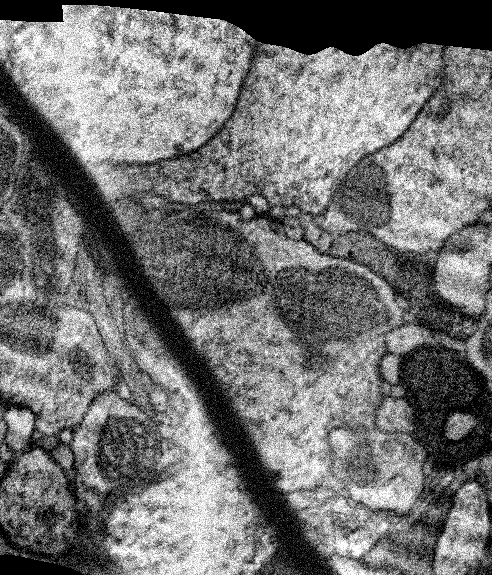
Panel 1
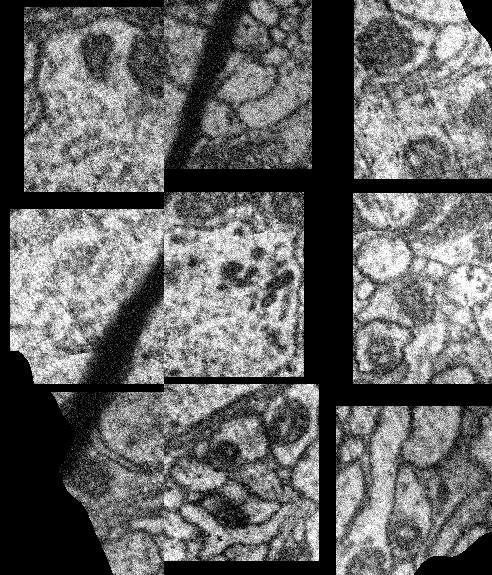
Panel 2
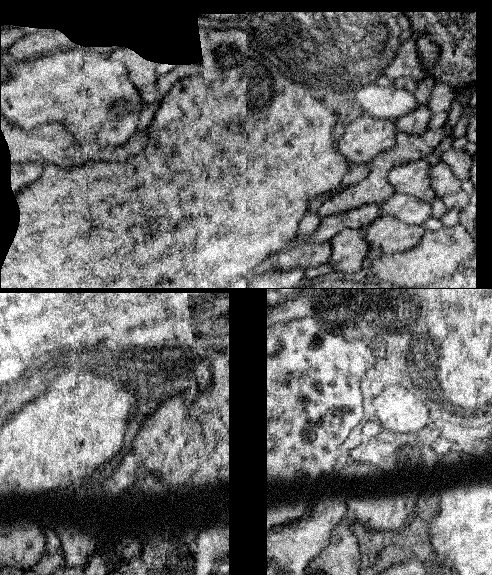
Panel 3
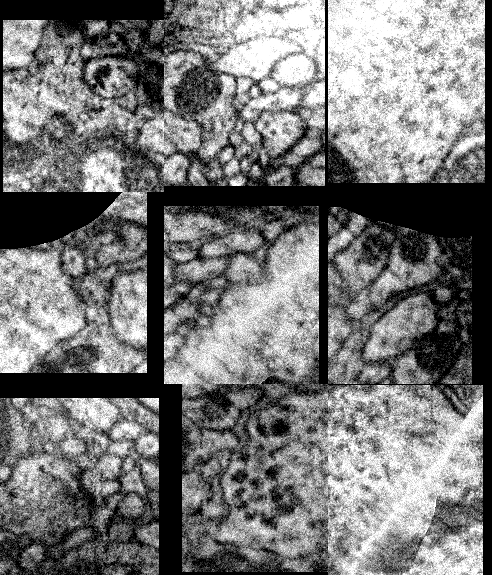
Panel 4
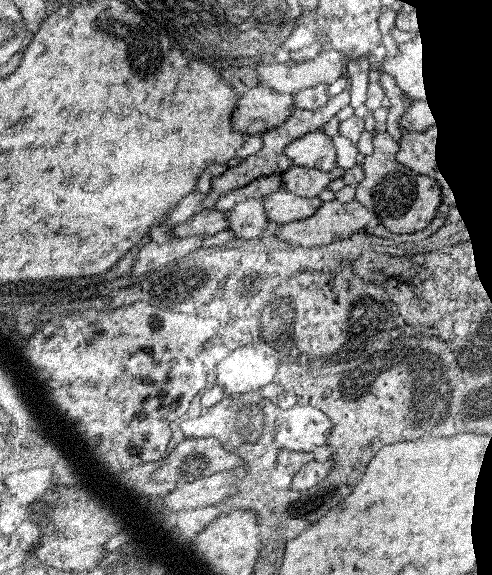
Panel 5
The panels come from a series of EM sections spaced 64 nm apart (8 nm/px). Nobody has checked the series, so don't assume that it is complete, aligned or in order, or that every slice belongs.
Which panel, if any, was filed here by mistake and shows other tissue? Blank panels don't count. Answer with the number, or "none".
1

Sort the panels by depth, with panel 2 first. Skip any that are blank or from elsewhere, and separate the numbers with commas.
2, 3, 5, 4

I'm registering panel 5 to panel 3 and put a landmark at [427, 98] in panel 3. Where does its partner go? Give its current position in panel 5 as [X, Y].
[318, 70]

